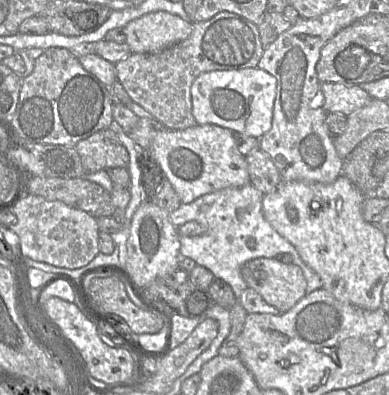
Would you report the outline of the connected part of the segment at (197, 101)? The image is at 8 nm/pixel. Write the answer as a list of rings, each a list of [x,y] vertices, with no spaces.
[[[256,67],[201,73],[191,85],[192,113],[198,125],[215,124],[260,138],[272,127],[276,78]]]

